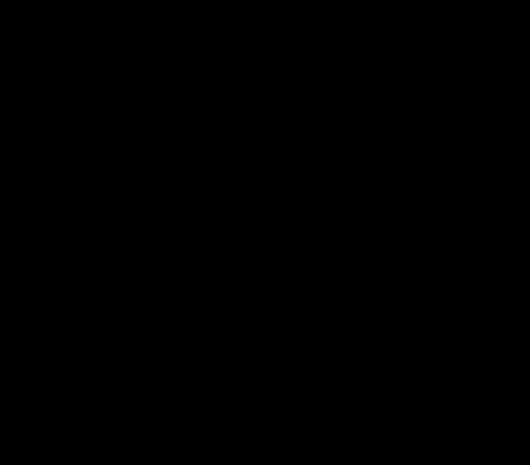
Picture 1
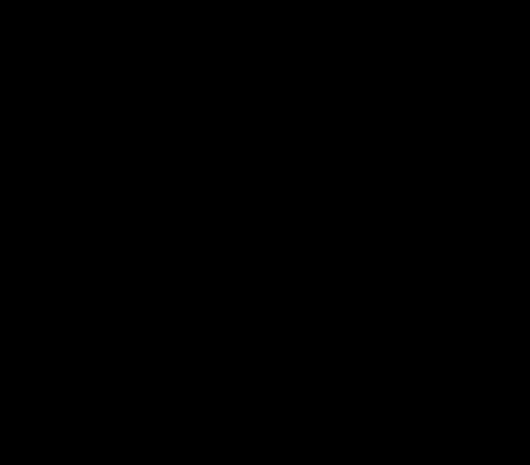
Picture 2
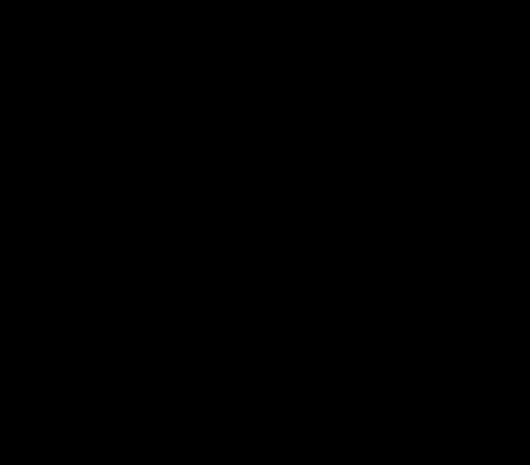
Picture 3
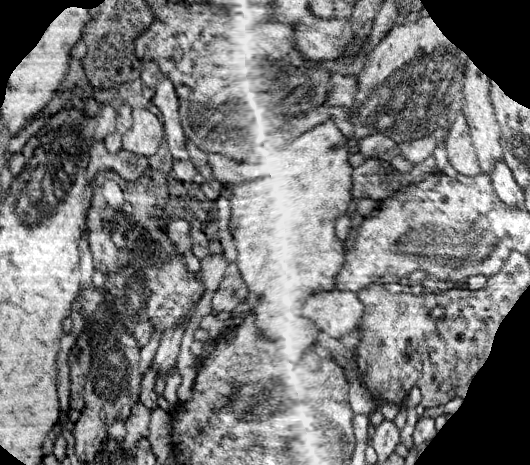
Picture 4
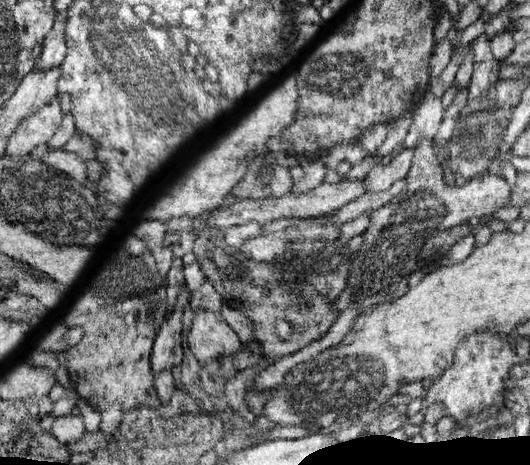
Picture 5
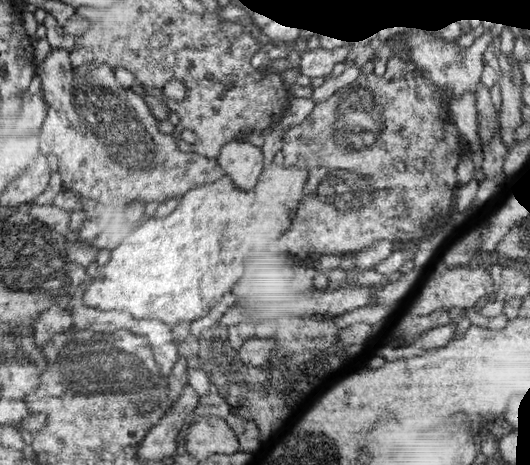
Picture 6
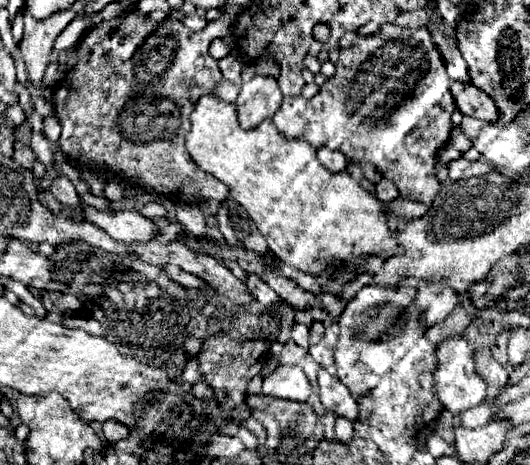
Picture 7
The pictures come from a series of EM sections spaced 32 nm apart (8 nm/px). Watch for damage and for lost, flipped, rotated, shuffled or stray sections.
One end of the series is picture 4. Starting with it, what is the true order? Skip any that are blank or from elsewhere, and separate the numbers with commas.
4, 6, 5, 7

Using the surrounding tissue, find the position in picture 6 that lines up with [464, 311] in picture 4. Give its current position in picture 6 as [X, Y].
[152, 68]

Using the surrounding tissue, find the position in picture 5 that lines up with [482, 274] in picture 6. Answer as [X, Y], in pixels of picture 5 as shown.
[497, 178]

